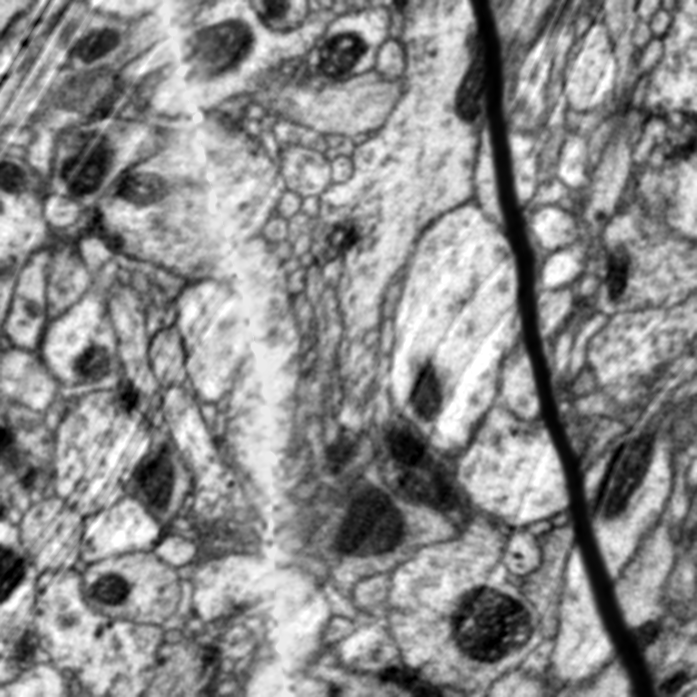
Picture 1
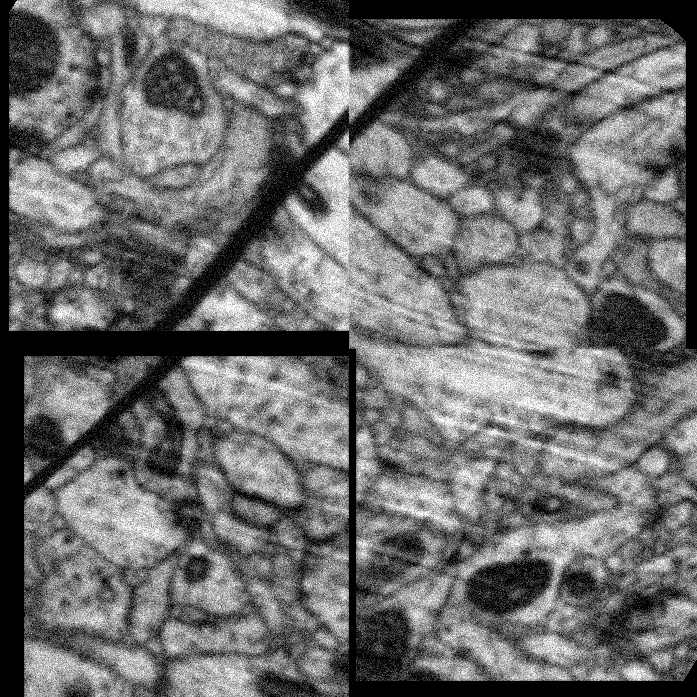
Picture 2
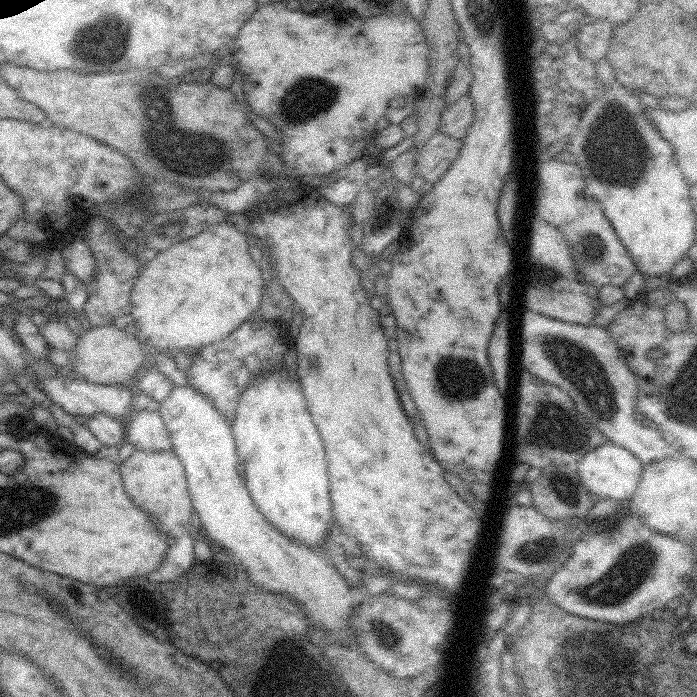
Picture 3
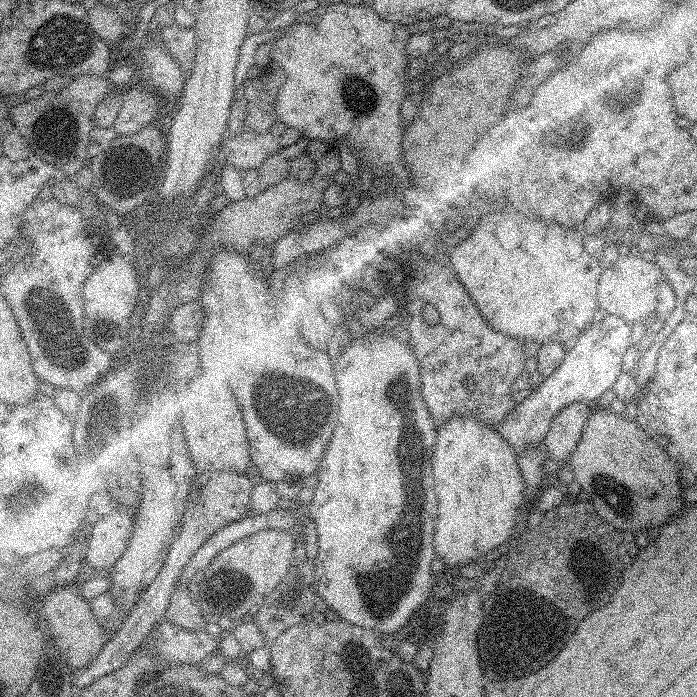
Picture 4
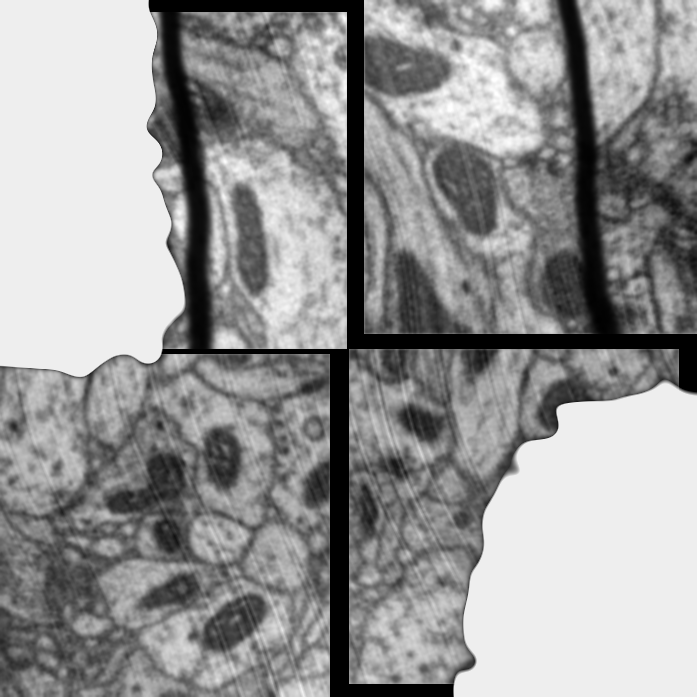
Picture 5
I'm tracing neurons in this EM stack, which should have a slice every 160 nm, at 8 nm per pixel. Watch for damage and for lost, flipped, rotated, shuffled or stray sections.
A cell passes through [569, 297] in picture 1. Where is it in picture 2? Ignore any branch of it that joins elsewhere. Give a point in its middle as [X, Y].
[436, 172]

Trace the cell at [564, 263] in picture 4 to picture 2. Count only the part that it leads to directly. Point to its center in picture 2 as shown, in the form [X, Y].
[535, 314]

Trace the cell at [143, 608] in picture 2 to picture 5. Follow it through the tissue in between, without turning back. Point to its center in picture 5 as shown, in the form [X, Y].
[259, 385]

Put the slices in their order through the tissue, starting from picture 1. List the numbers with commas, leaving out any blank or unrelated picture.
1, 2, 5, 3, 4

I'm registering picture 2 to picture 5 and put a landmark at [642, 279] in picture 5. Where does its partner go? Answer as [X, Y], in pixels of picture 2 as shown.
[119, 169]

